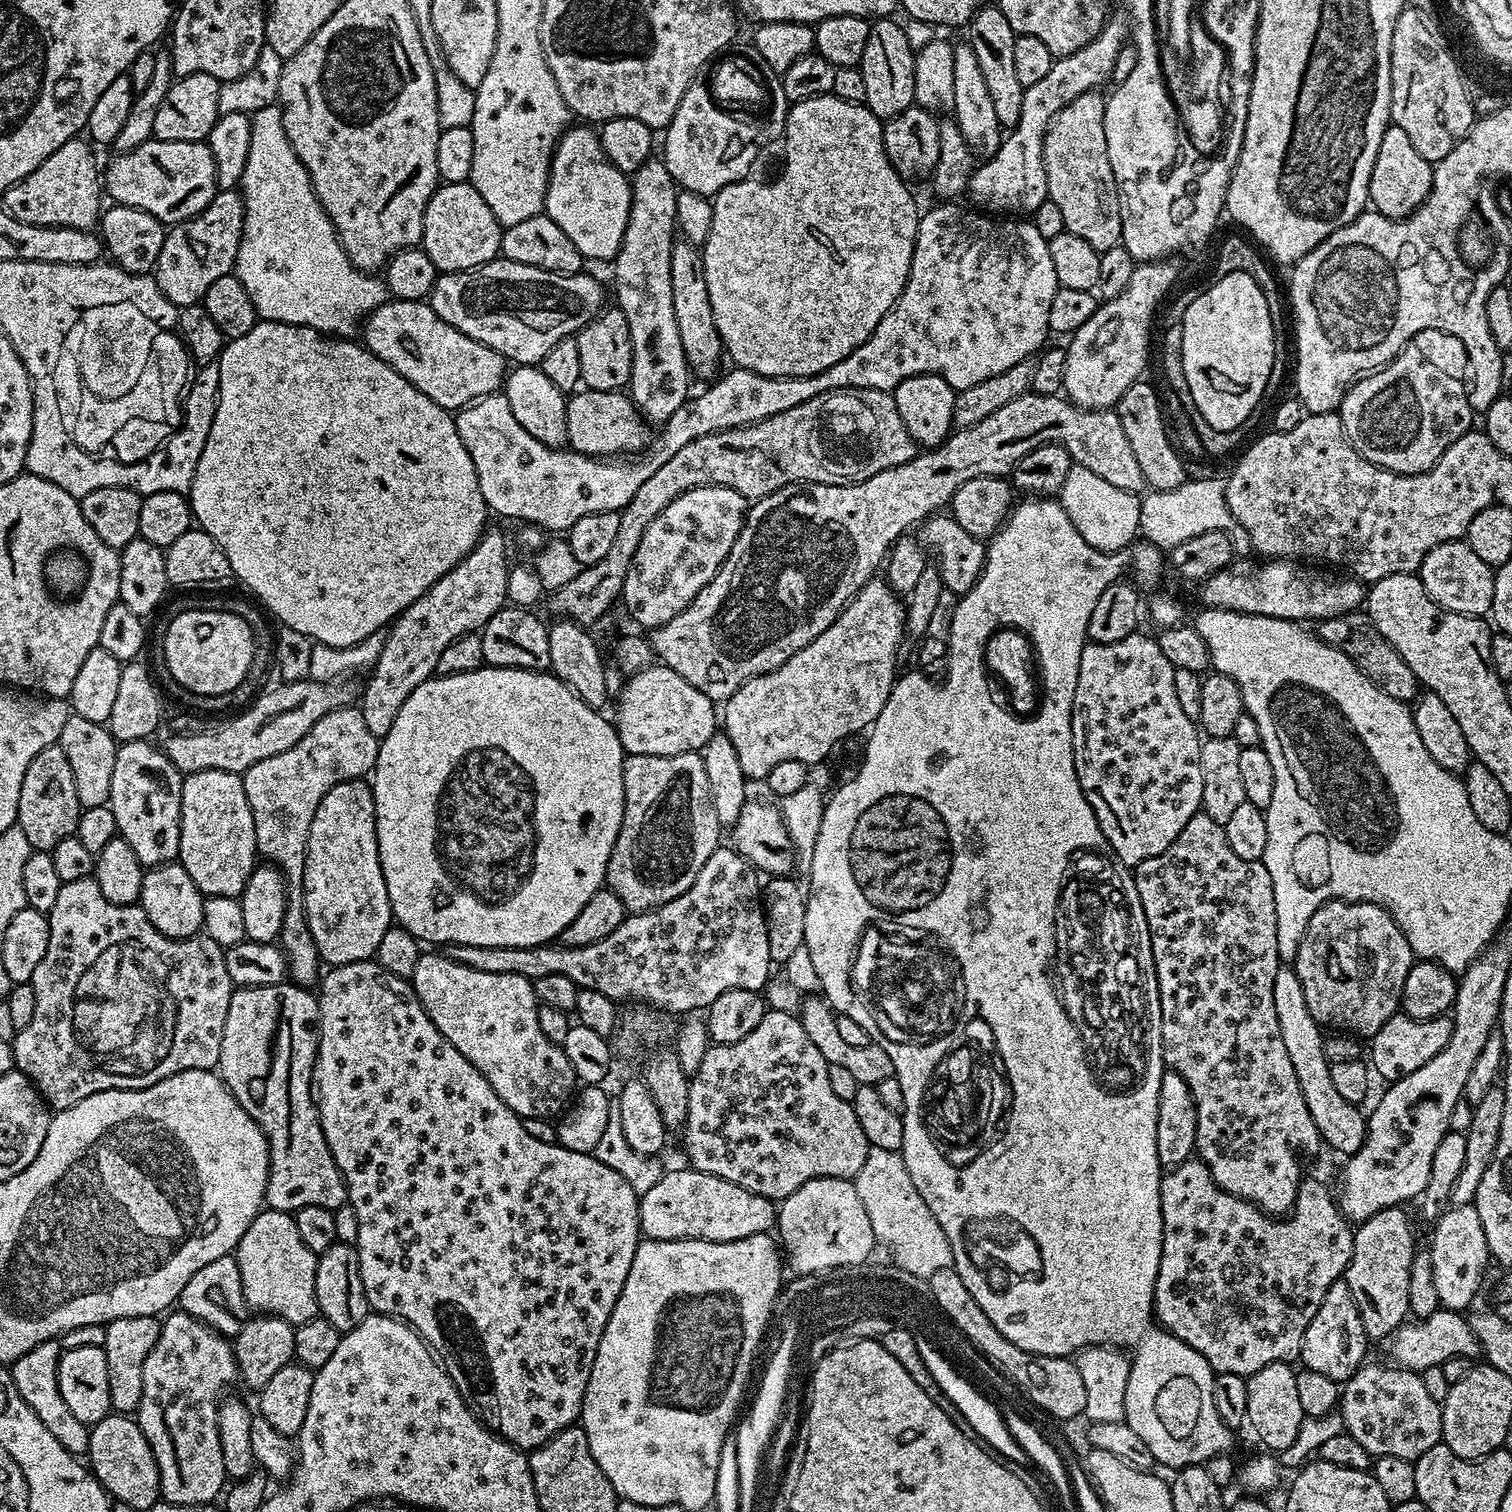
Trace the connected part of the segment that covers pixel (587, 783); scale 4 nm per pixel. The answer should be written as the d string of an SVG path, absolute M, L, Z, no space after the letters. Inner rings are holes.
M485 666L478 670L470 670L466 674L454 674L453 676L433 675L432 679L422 682L408 695L406 702L402 702L402 710L398 710L398 718L394 718L394 726L390 726L390 730L380 740L380 749L376 755L376 766L370 776L372 793L376 803L376 837L378 838L380 865L382 866L382 874L386 878L386 890L390 898L392 914L395 923L399 927L407 930L410 935L415 936L421 942L429 940L432 943L429 945L432 946L465 944L466 946L518 946L519 948L535 948L537 944L555 941L559 937L561 929L569 926L570 922L574 922L575 918L578 917L580 908L586 906L587 900L594 897L598 886L605 883L605 872L610 862L612 844L618 838L620 827L622 826L622 818L624 817L624 762L626 753L622 742L618 738L613 721L609 717L607 720L606 717L600 715L604 714L601 714L595 708L589 708L586 702L582 702L582 698L578 698L578 694L570 691L567 684L563 684L557 676L553 676L551 671L548 670L535 672L534 670L522 670L521 668L493 668ZM488 780L520 780L520 792L528 792L528 788L536 788L538 799L542 801L538 809L540 852L536 852L536 876L532 876L532 880L528 884L524 884L523 894L518 899L512 900L510 904L500 904L500 876L496 876L496 872L508 872L508 804L516 804L516 796L504 796L504 792L500 792L500 804L496 804L496 808L504 808L504 816L500 816L500 824L496 824L496 828L492 828L492 824L488 824L488 828L484 828L484 796L488 796L488 792L492 792L492 788L488 788Z

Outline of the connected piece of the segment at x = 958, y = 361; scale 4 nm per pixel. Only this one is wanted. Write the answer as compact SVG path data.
M940 202L937 208L921 215L910 274L896 305L884 315L882 322L878 322L874 334L865 344L842 358L842 362L834 362L830 370L822 370L813 376L763 376L745 368L729 367L729 372L725 371L718 378L721 380L716 381L701 396L693 395L685 404L678 406L667 425L657 431L660 432L657 436L655 433L649 439L646 451L637 458L603 460L580 452L553 450L527 433L513 416L516 436L508 436L508 444L504 444L504 440L496 444L496 436L492 436L492 432L484 432L484 436L488 436L488 444L484 444L484 448L488 448L488 456L492 456L488 464L496 464L496 468L492 468L492 472L496 472L496 476L492 476L492 496L488 496L488 492L483 494L489 509L495 515L497 513L508 518L518 518L525 523L536 523L550 532L566 532L586 514L623 512L630 498L638 494L638 486L642 486L646 478L666 466L666 462L670 462L670 458L674 458L682 446L698 438L706 438L706 434L744 428L747 424L774 418L774 414L802 406L802 402L810 402L810 398L821 396L823 392L850 388L892 392L906 378L922 374L940 376L957 390L978 386L978 382L986 382L986 378L994 378L994 374L1002 374L1002 370L1010 370L1010 366L1018 366L1018 362L1035 357L1045 347L1044 339L1050 336L1050 306L1058 287L1054 261L1048 249L1049 237L1045 234L1043 236L1034 225L1027 224L1024 221L1027 219L997 218L971 207L963 208L956 203L960 202Z

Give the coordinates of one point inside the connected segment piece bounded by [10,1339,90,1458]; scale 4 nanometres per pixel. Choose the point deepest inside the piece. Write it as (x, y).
(36, 1375)

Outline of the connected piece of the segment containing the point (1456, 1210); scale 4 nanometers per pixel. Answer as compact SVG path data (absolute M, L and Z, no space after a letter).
M1475 1203L1457 1204L1443 1209L1431 1228L1430 1255L1434 1262L1434 1282L1441 1309L1463 1313L1473 1307L1472 1299L1479 1294L1484 1284L1484 1271L1490 1265L1486 1234L1482 1234L1482 1218L1478 1218Z

